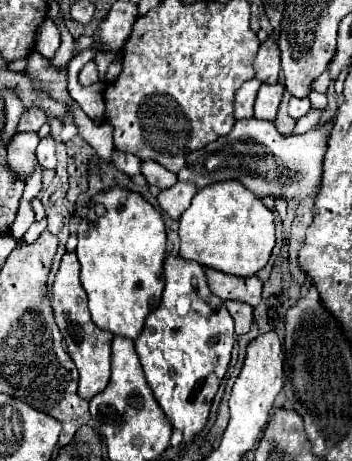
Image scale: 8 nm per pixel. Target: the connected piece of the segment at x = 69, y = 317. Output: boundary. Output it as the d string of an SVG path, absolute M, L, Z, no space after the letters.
M66 253L62 257L60 269L56 273L56 279L52 283L52 291L50 291L50 303L52 303L52 311L54 311L54 319L56 325L66 341L66 349L78 369L80 375L80 387L78 387L78 395L84 399L92 399L96 393L100 393L110 379L110 347L112 347L112 333L106 333L102 329L98 329L92 319L90 319L90 311L88 311L88 297L86 291L80 283L80 263L76 253Z

